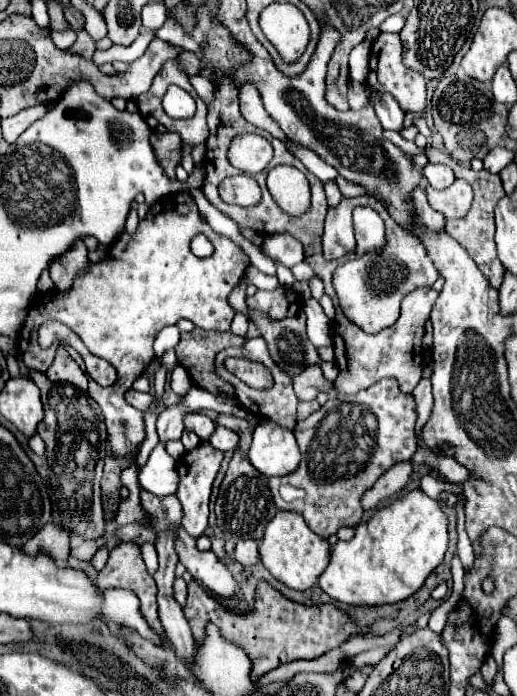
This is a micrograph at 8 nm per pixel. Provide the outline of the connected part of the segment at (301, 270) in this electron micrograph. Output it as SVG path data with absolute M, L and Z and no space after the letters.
M300 262L300 264L296 264L294 268L290 268L292 270L292 274L294 274L294 278L298 280L298 282L302 282L302 280L312 280L316 274L314 274L314 270L312 270L312 266L308 264L308 262Z

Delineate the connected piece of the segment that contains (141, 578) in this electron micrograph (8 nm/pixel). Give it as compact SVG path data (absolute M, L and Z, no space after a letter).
M122 542L122 544L114 546L110 550L110 558L108 558L104 570L100 570L100 574L98 574L96 584L102 590L104 588L132 590L142 602L142 612L144 612L148 624L152 624L152 628L156 628L156 632L160 632L164 636L162 624L158 620L156 584L144 566L138 544Z

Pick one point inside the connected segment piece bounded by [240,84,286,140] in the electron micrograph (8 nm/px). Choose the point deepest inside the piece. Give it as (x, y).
(252, 110)

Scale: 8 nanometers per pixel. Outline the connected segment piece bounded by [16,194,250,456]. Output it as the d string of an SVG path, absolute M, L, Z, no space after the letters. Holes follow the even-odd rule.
M166 196L150 206L148 216L140 220L134 234L124 232L110 246L110 252L102 262L90 264L88 272L76 276L74 286L66 296L44 294L36 298L16 340L20 356L28 368L46 372L60 342L42 350L38 346L40 324L46 320L58 320L72 328L92 354L108 360L118 370L118 382L112 388L102 388L90 380L88 394L102 408L112 452L116 456L134 454L146 436L144 418L140 410L126 402L124 394L154 360L152 342L156 334L164 326L178 324L182 318L192 320L204 330L230 330L236 312L228 304L228 296L248 266L248 256L230 238L214 232L200 218L192 196ZM200 232L204 232L214 246L214 252L208 258L198 258L190 250L192 238Z

